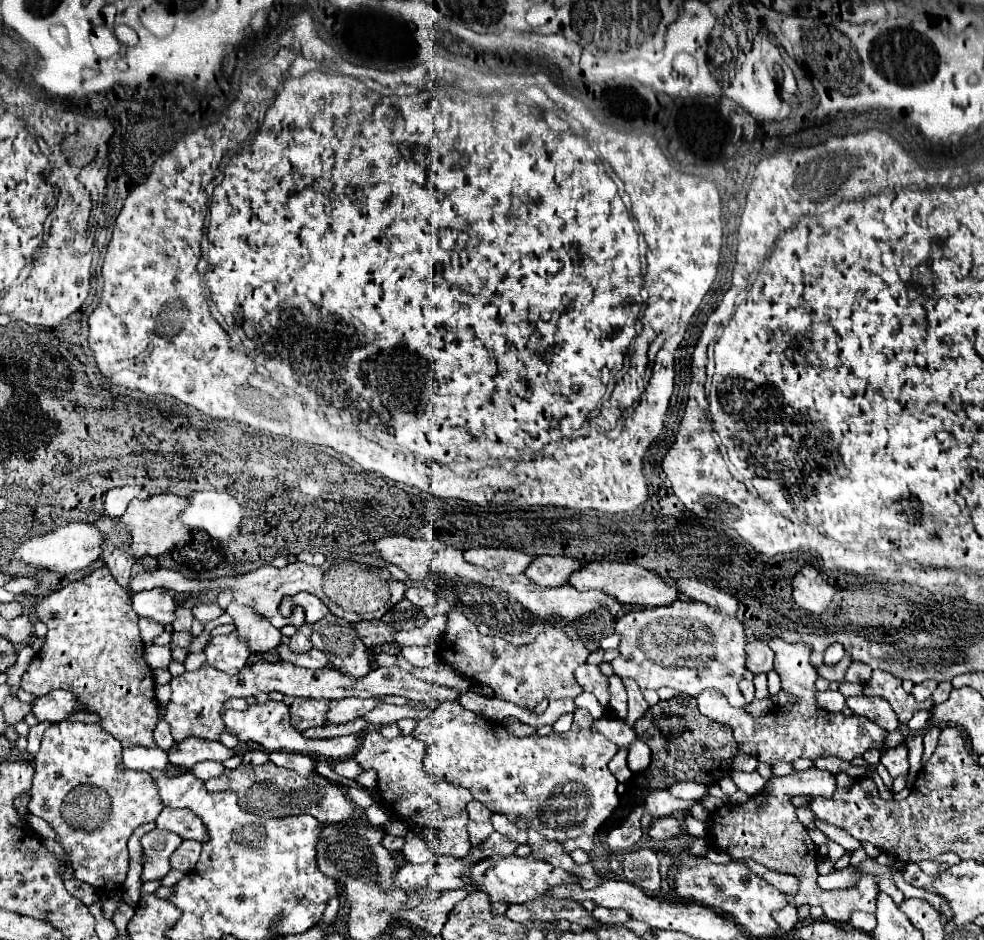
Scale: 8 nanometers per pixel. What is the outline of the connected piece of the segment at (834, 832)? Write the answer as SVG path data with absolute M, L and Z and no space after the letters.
M815 818L815 822L817 822L817 826L819 826L819 830L821 830L821 832L825 832L833 842L841 844L847 852L853 852L853 848L861 848L861 842L859 842L859 840L855 840L855 838L851 838L845 830L839 830L839 828L835 828L835 826L823 824L823 822L819 822L817 818Z

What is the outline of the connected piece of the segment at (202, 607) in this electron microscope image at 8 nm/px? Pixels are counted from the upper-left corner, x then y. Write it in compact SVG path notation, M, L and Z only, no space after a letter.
M203 602L203 604L197 604L193 606L193 616L199 620L199 622L209 622L217 616L221 616L225 610L217 604L217 602Z

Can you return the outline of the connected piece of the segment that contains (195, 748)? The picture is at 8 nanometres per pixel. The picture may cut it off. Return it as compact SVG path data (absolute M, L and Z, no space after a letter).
M185 738L183 742L175 742L175 746L167 750L169 762L177 766L185 766L185 768L193 768L195 764L203 760L225 762L233 754L235 750L223 746L221 742L201 740L201 738Z

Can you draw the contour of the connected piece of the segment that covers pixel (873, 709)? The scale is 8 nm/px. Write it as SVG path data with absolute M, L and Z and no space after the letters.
M865 694L849 696L847 706L851 708L853 714L859 714L859 716L873 720L889 732L899 728L899 720L895 718L895 712L891 710L891 706L883 698L873 698L873 696L865 696Z

